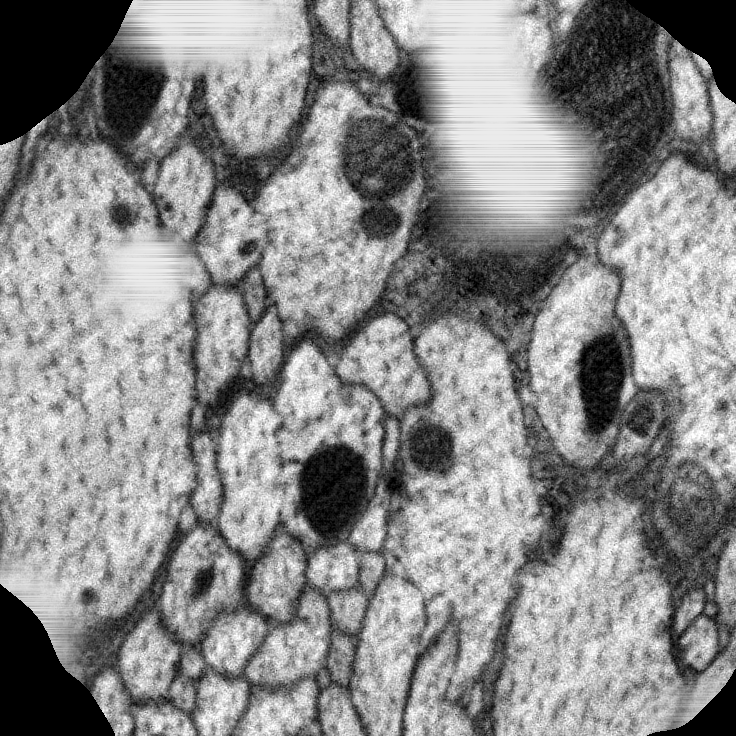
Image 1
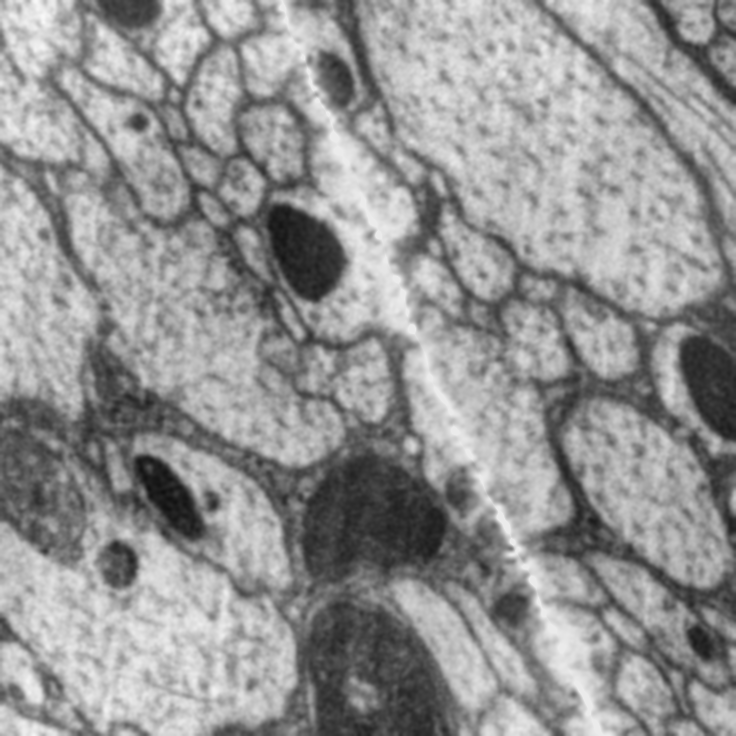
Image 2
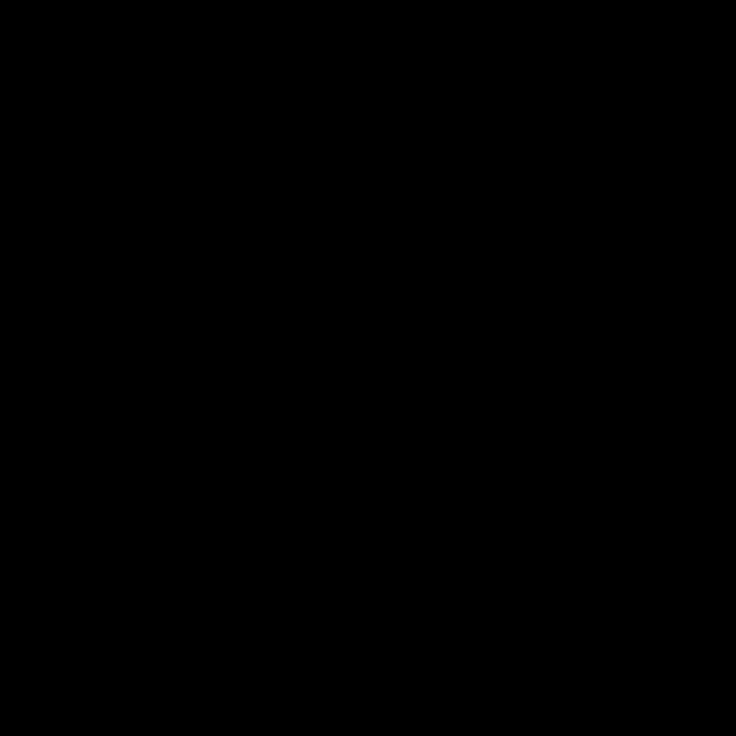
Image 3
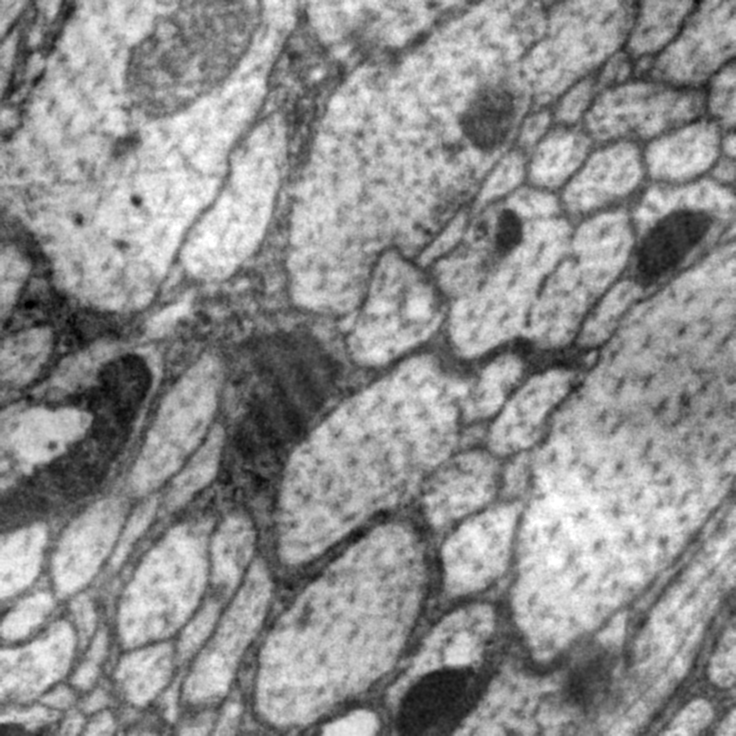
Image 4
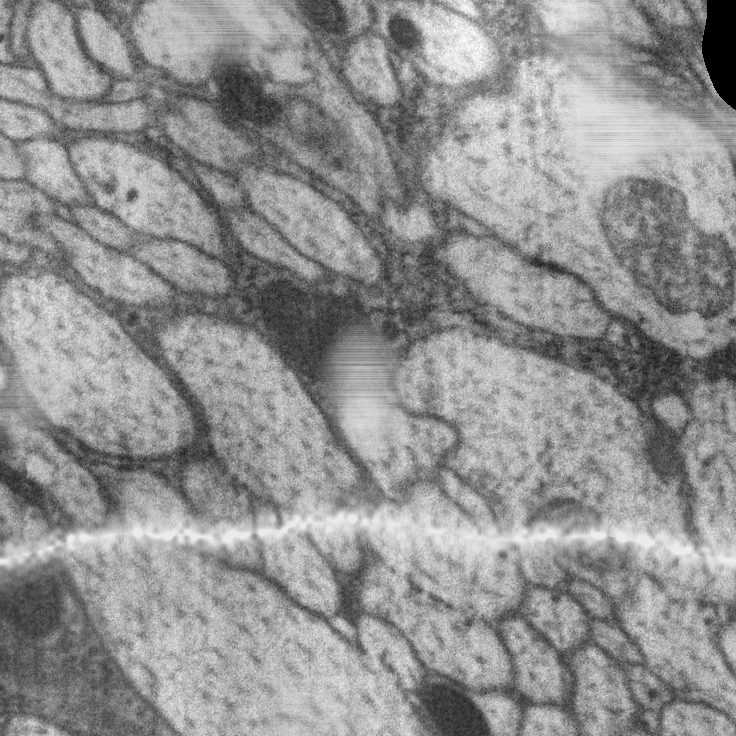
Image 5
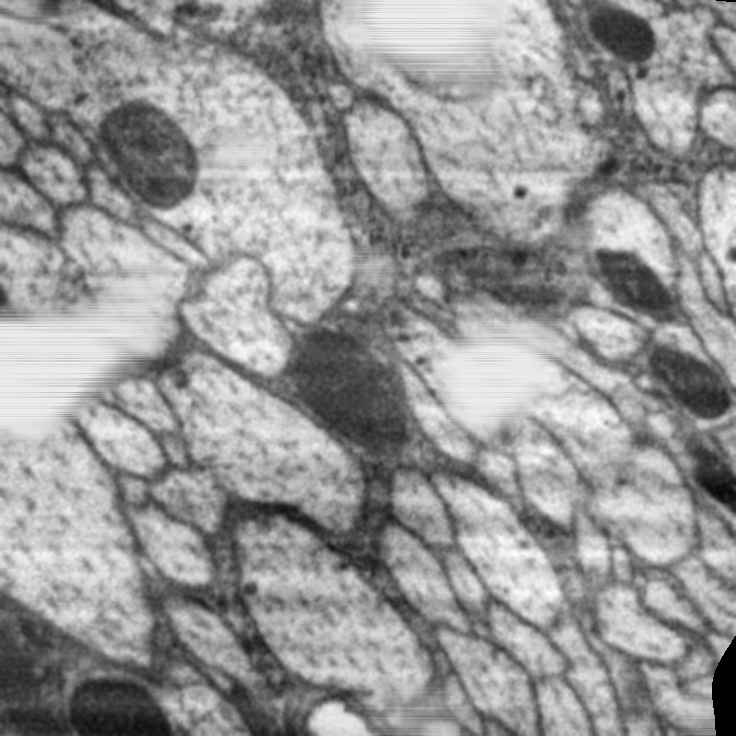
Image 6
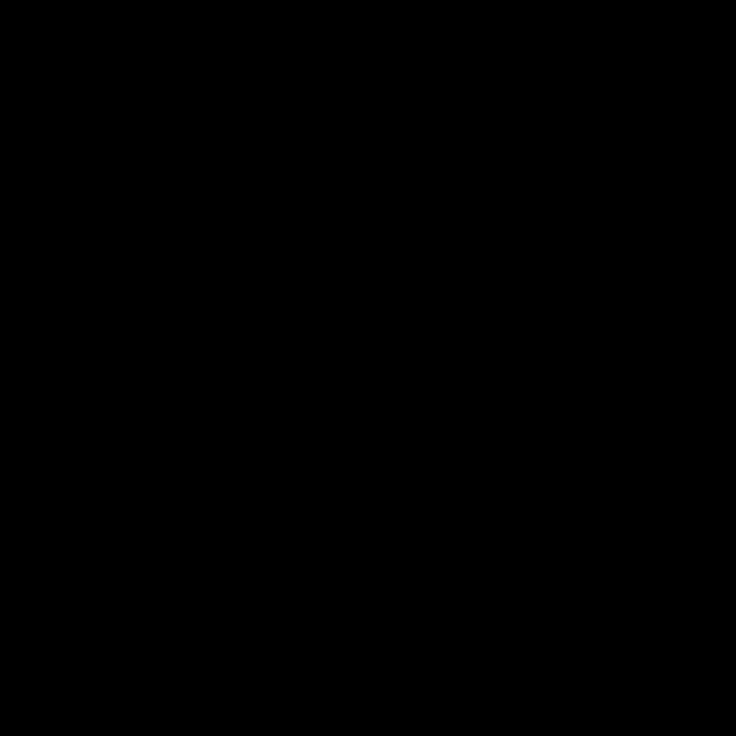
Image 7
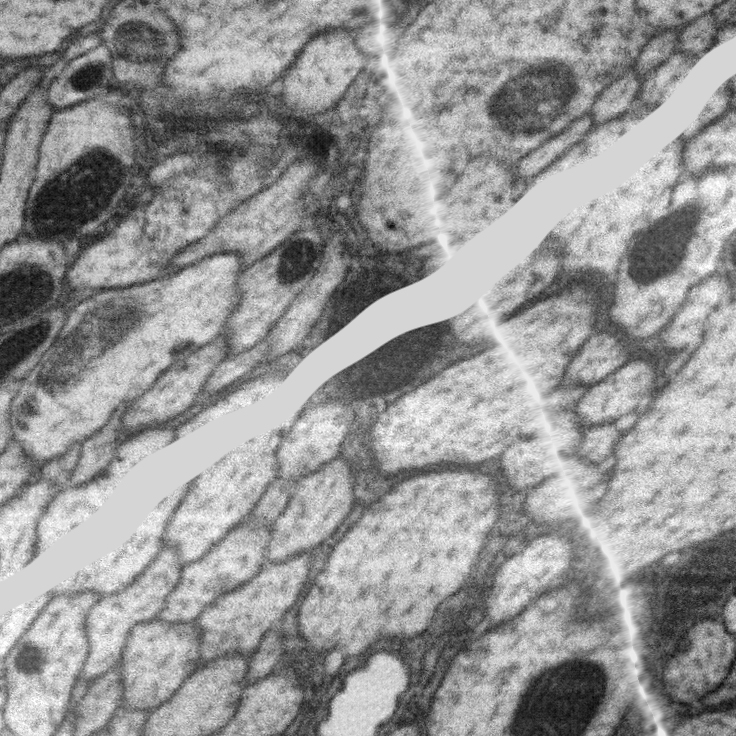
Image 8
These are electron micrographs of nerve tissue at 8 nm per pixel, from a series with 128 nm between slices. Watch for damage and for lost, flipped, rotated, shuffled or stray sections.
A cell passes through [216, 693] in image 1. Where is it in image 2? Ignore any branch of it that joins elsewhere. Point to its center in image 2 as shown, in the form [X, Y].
[228, 5]

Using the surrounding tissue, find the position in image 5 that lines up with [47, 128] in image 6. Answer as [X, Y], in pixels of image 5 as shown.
[625, 643]

